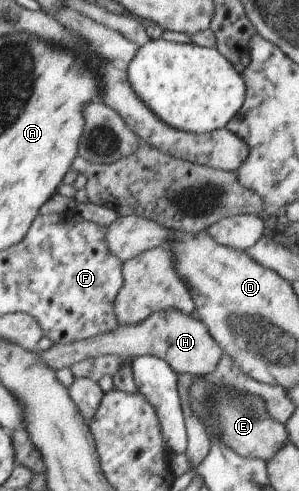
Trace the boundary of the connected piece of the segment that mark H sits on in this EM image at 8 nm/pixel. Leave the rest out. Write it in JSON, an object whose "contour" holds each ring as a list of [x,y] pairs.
{"contour":[[[175,308],[155,312],[141,324],[121,325],[112,332],[107,332],[90,340],[76,341],[70,344],[55,344],[47,351],[40,351],[40,356],[53,368],[71,368],[83,361],[98,360],[102,356],[115,355],[120,359],[131,359],[137,356],[157,356],[171,365],[177,373],[191,373],[203,376],[213,372],[221,357],[223,349],[212,336],[205,323],[196,315],[184,314]]]}

